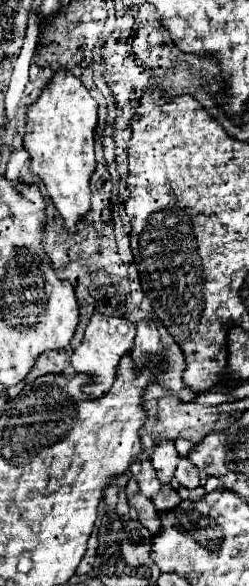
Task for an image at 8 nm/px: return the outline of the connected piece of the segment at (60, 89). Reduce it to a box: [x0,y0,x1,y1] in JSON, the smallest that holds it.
[24,69,98,231]

